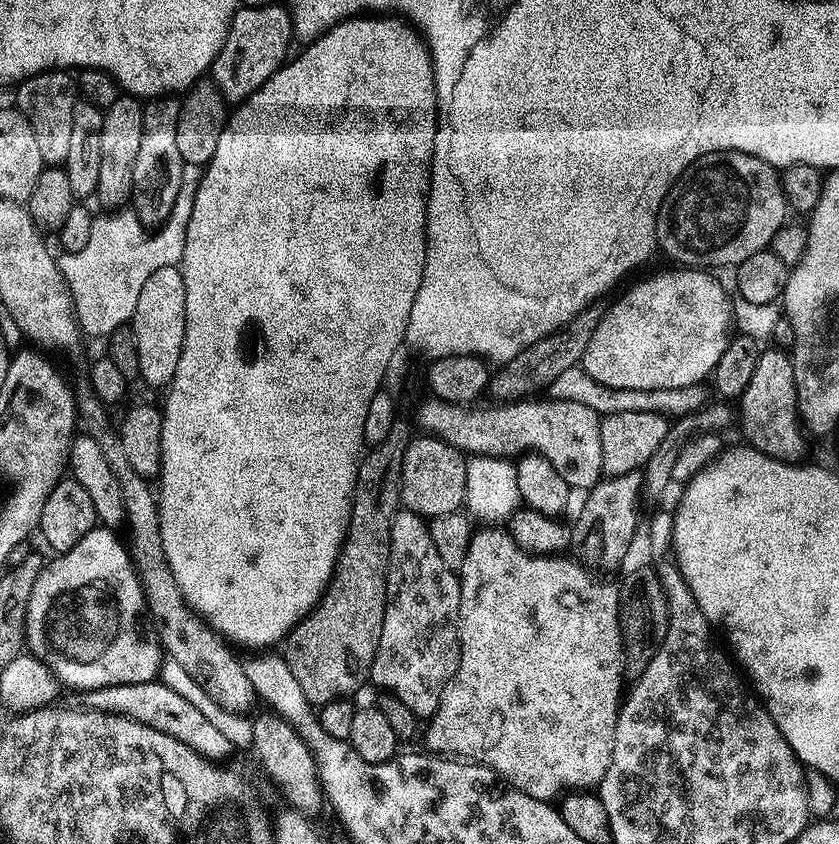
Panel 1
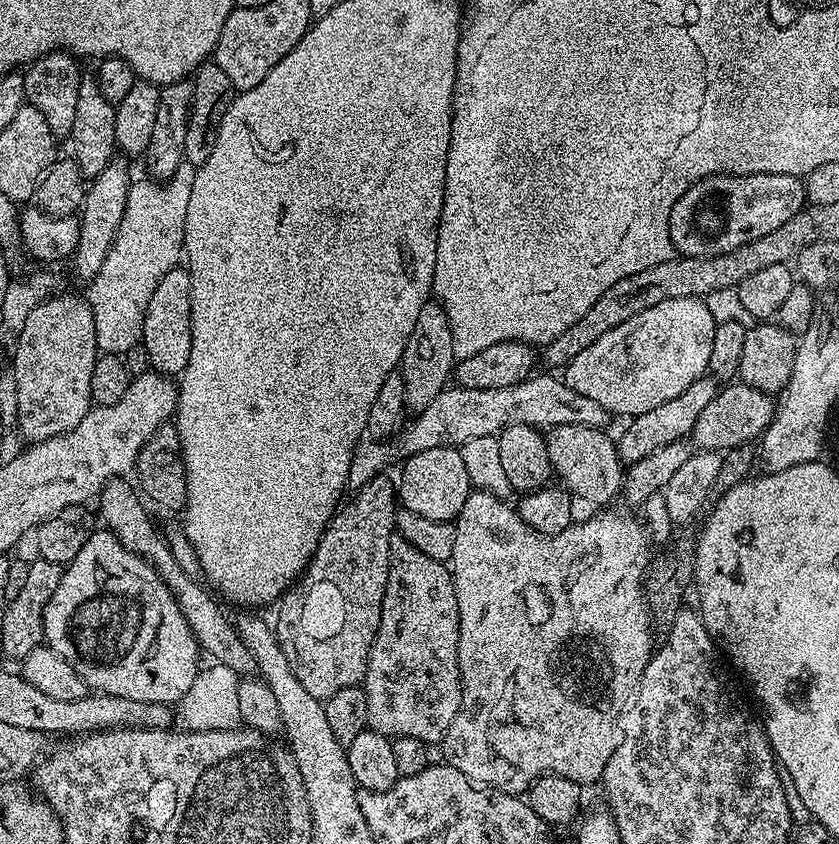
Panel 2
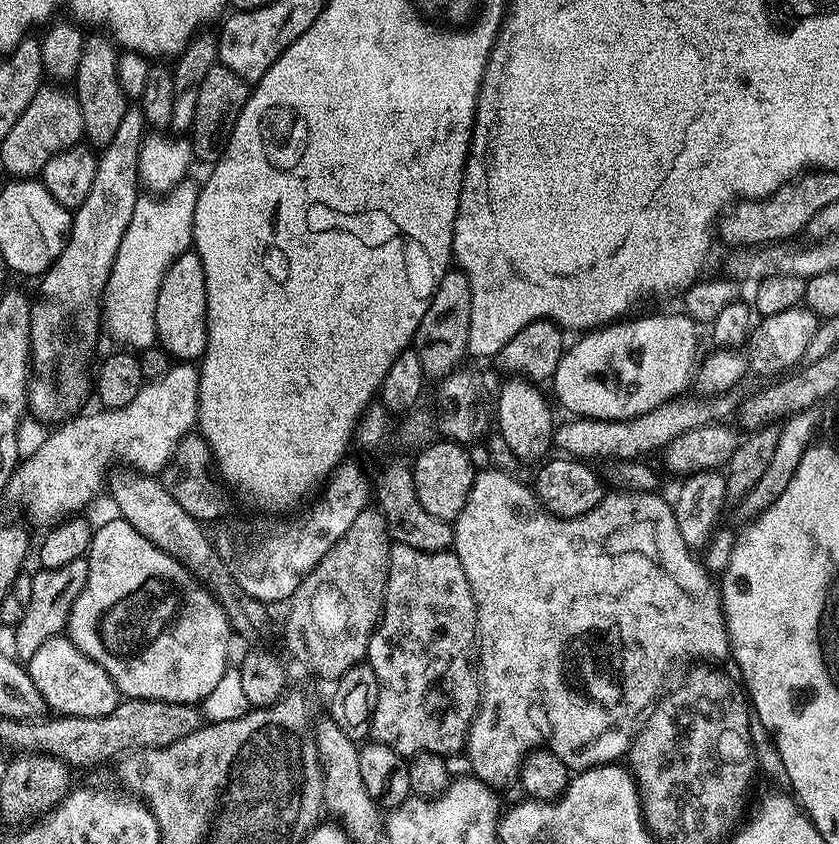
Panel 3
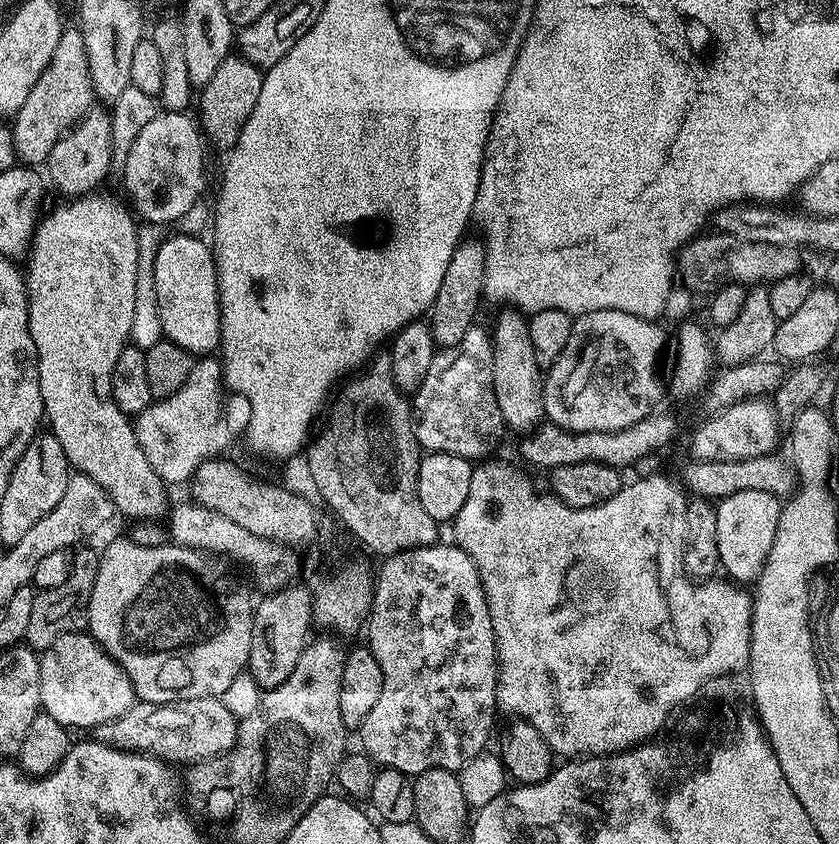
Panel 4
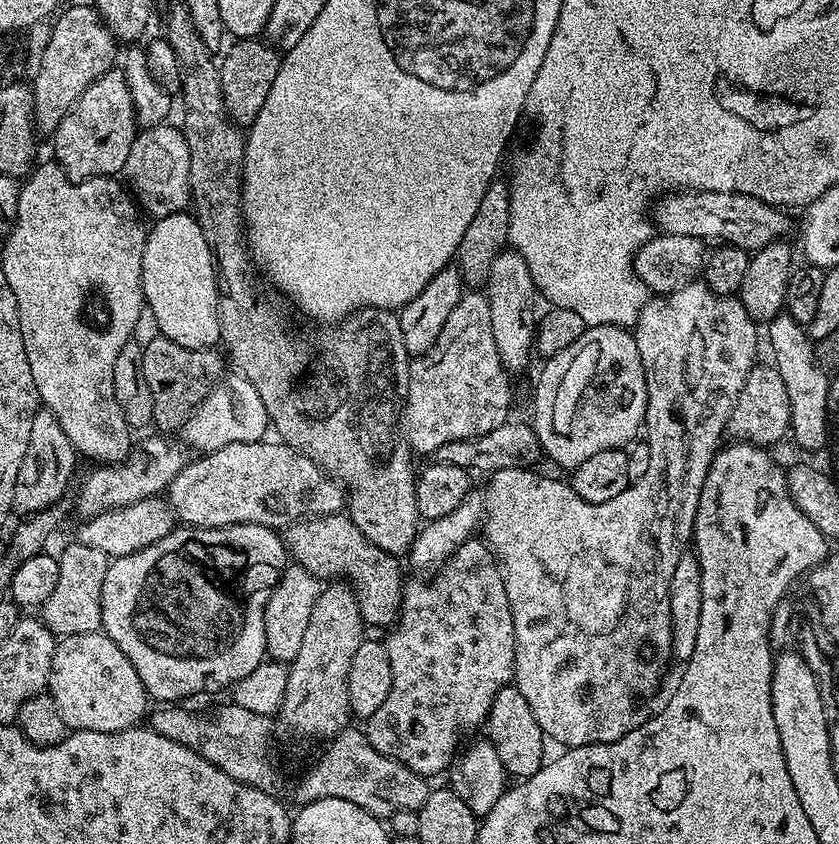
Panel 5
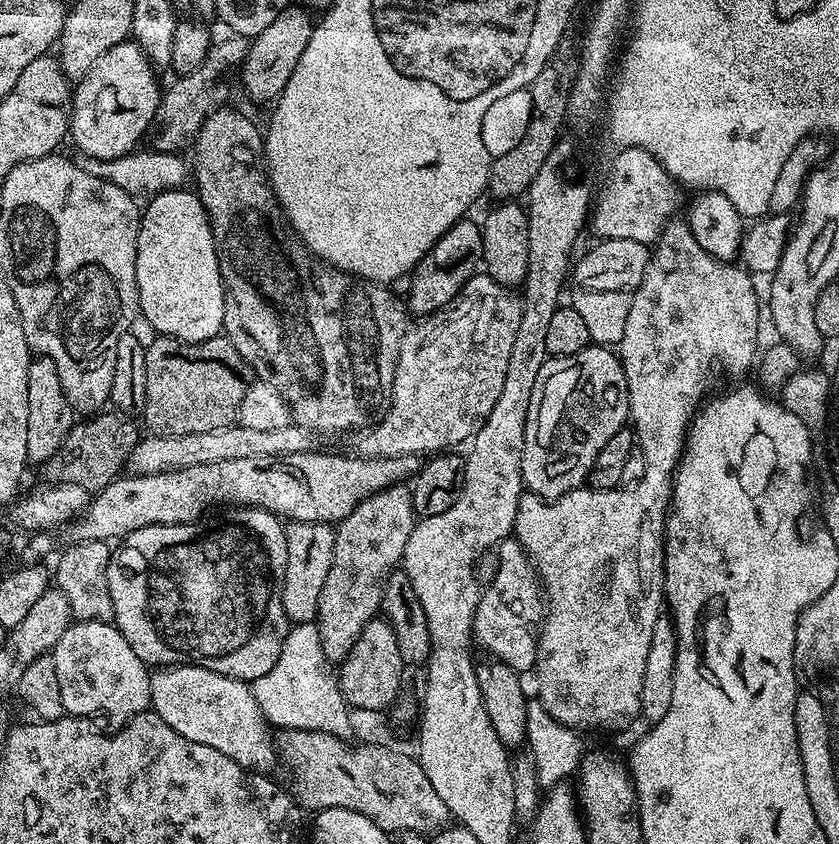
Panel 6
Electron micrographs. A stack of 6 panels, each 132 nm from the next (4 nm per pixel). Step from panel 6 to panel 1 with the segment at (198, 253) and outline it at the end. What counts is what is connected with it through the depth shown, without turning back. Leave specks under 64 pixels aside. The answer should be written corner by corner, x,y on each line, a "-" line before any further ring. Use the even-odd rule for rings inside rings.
162,266
162,270
154,270
154,274
146,278
130,327
138,342
140,380
152,388
163,389
172,383
174,370
178,370
178,358
182,358
186,338
186,286
179,267

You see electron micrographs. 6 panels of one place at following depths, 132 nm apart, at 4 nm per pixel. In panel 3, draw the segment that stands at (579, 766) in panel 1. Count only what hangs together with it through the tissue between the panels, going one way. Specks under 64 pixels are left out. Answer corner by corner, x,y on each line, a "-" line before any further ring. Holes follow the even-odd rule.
488,466
485,472
477,471
466,498
466,506
462,506
456,515
452,530
452,548
458,562
462,562
462,570
466,570
466,578
476,603
480,708
468,731
466,757
472,767
471,775
493,790
500,790
507,780
515,781
520,771
520,761
541,746
562,758
570,770
611,764
627,757
642,717
661,699
668,675
679,664
727,661
730,656
728,627
724,621
724,607
720,601
717,581
712,581
711,574
692,557
695,556
693,549
688,548
682,534
678,534
676,510
669,501
667,504
656,492
627,490
616,492
613,496
612,493
605,495
604,501
594,506
594,510
585,516
562,518
546,512
543,504
537,500
535,491
516,478
513,473
504,472
495,466

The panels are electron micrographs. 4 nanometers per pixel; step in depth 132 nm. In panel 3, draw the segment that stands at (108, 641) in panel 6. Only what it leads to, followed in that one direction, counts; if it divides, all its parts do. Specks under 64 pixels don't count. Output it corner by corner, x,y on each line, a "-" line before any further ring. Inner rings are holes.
61,634
42,642
34,653
34,658
26,662
26,670
38,690
41,701
53,709
53,713
61,716
77,716
78,718
102,718
119,706
122,699
114,686
110,674
98,666
67,635

